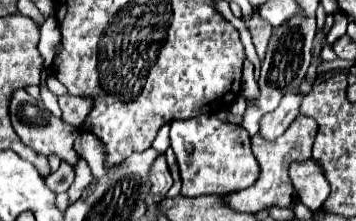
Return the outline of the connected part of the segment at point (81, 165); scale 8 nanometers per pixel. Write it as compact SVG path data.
M79 158L77 164L75 164L75 182L73 182L71 188L69 188L69 198L71 198L71 202L79 200L81 194L83 194L83 190L85 190L91 182L93 182L93 174L91 174L89 166L87 166L85 158Z

